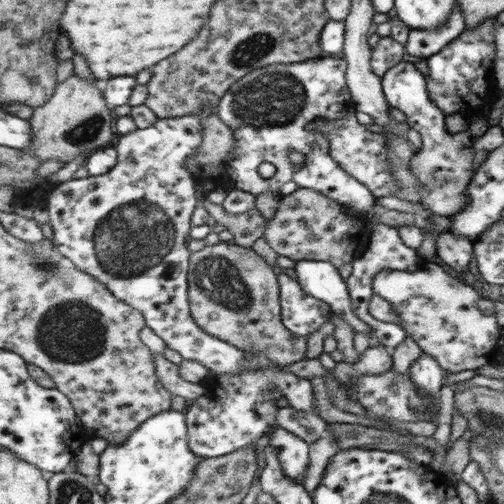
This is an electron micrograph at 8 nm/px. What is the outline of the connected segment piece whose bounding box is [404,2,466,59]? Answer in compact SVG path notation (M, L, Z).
M456 2L450 11L450 17L434 29L411 29L409 32L405 52L412 56L430 59L432 55L440 52L446 45L458 38L466 29L462 9Z

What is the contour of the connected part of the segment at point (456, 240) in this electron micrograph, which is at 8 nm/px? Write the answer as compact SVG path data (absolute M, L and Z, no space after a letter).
M448 230L439 233L435 238L437 256L462 278L473 257L473 241L466 236L454 236Z

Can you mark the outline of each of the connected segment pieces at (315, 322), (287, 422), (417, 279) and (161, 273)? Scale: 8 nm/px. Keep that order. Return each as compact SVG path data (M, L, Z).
M287 272L277 276L279 283L281 320L296 335L309 336L328 322L331 311L328 304L310 297Z
M290 406L279 408L276 412L277 427L295 434L308 445L320 439L328 424L315 412L296 410Z
M427 262L422 269L414 272L400 270L380 270L373 281L373 293L390 302L402 328L410 334L423 352L430 354L446 373L474 370L474 358L480 356L494 356L497 339L500 336L500 326L493 311L493 301L480 296L477 291L463 284L461 280L449 276L442 266L435 262Z
M217 106L202 109L200 114L181 116L178 118L163 118L145 129L136 129L121 135L117 150L117 166L109 173L88 178L71 179L62 182L49 194L45 207L50 217L54 237L51 242L54 250L85 271L85 274L104 283L106 288L122 302L137 308L146 318L148 326L166 344L166 348L176 350L186 360L197 360L208 368L210 374L234 375L242 374L242 369L252 370L250 354L241 348L232 346L214 335L206 334L194 322L188 303L188 240L191 240L190 216L196 208L196 182L193 172L186 167L186 161L197 157L197 151L204 141L204 121L217 114Z

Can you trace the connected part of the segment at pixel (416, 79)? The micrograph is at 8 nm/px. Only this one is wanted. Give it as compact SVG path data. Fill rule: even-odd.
M402 60L384 73L381 85L389 106L401 110L409 126L418 130L422 137L422 149L415 152L410 166L419 184L423 185L422 205L432 214L450 218L467 204L468 195L465 191L474 174L471 170L475 156L471 148L473 139L466 131L452 134L446 130L444 124L446 114L442 114L438 106L430 100L426 78L411 62Z

